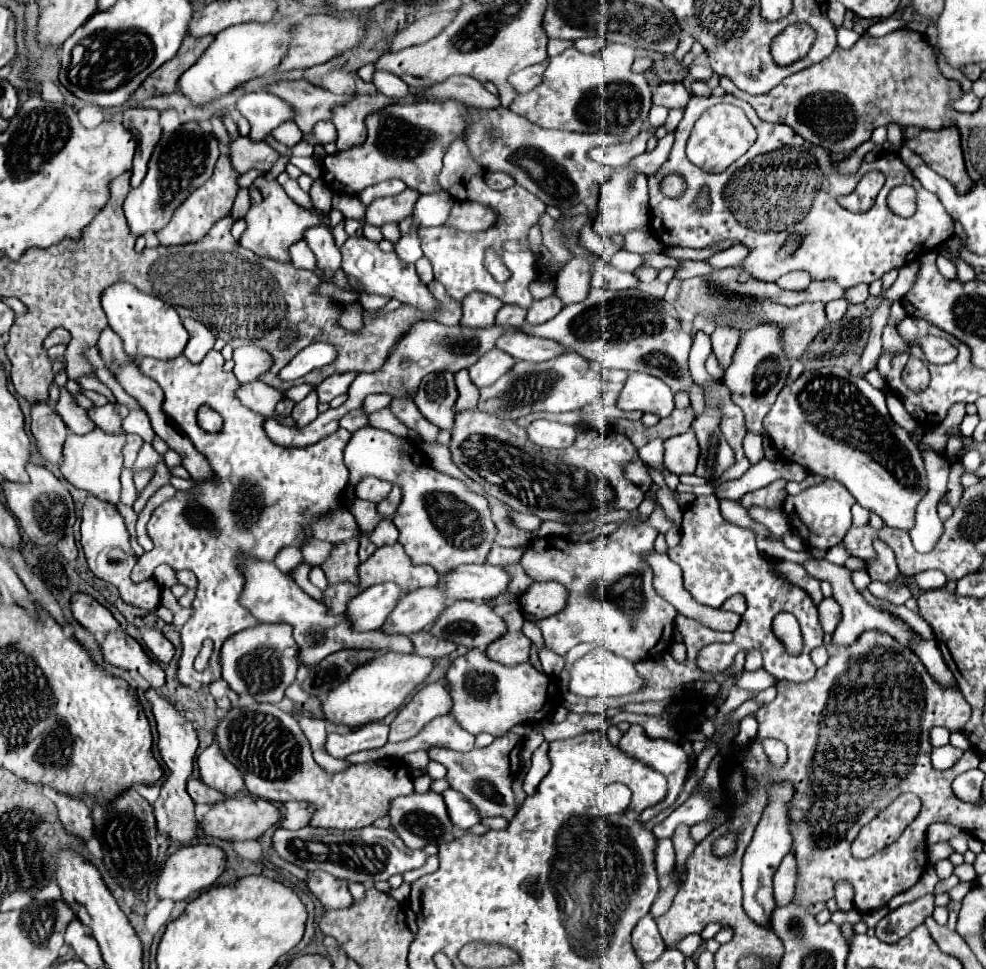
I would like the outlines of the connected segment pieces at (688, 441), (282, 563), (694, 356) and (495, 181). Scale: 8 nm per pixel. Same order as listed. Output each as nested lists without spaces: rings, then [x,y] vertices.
[[[693,430],[665,440],[665,466],[673,474],[693,474],[697,466],[699,444]]]
[[[285,548],[285,550],[281,550],[281,554],[277,554],[277,560],[275,560],[277,568],[283,570],[283,572],[287,572],[287,574],[295,566],[299,566],[301,562],[303,562],[303,556],[301,556],[301,550],[297,550],[297,548]]]
[[[695,332],[693,346],[689,352],[689,368],[691,368],[693,380],[703,388],[713,384],[713,378],[705,370],[705,360],[709,354],[711,354],[711,338],[705,332]]]
[[[489,172],[489,174],[485,176],[485,182],[487,182],[489,188],[493,188],[493,190],[505,190],[505,188],[509,188],[509,186],[515,184],[513,178],[511,178],[509,174],[505,174],[505,172]]]

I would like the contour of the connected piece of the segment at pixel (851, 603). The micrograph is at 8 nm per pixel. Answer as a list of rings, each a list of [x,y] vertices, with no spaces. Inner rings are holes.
[[[805,560],[801,564],[811,576],[819,578],[819,580],[829,580],[833,584],[833,598],[839,602],[839,606],[843,608],[843,618],[841,618],[841,624],[837,626],[837,630],[833,632],[833,644],[835,646],[851,646],[857,636],[861,636],[863,632],[867,630],[881,630],[881,632],[887,632],[891,634],[895,640],[899,640],[901,644],[905,644],[907,648],[913,648],[913,636],[917,636],[917,632],[907,624],[903,622],[901,618],[895,618],[891,612],[883,612],[883,610],[877,610],[873,606],[869,606],[865,602],[865,598],[857,592],[857,588],[853,586],[851,582],[851,572],[843,566],[837,566],[837,564],[831,564],[827,560]]]

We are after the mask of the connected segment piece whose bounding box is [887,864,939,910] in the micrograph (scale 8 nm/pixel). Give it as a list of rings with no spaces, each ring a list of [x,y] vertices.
[[[929,864],[927,870],[925,870],[925,874],[921,876],[921,880],[919,880],[911,890],[903,892],[901,896],[895,896],[895,900],[891,900],[891,902],[887,904],[889,910],[895,910],[895,908],[899,908],[899,906],[903,906],[903,904],[909,904],[909,902],[915,902],[915,900],[923,898],[925,894],[931,894],[937,882],[939,882],[939,878],[937,878],[937,874],[935,874],[935,868]]]

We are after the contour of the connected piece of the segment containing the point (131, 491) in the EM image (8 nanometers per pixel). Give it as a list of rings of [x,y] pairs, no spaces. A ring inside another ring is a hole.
[[[123,468],[120,475],[121,482],[120,502],[129,506],[132,506],[137,499],[133,475],[134,473],[130,468]]]

